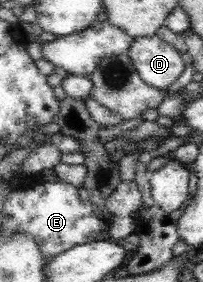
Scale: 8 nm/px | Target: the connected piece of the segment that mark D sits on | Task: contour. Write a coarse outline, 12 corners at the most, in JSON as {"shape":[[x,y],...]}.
{"shape":[[157,34],[127,52],[143,81],[169,87],[185,69],[181,53]]}

